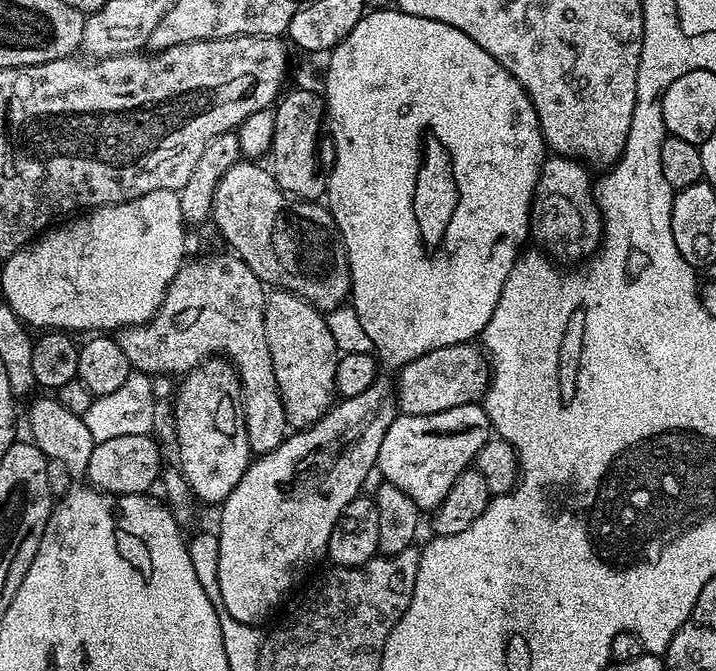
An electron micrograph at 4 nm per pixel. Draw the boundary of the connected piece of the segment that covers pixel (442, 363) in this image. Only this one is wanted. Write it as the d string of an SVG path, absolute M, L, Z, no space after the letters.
M475 343L442 346L422 354L422 358L414 358L414 362L399 369L394 380L396 404L406 416L438 414L454 406L477 403L487 392L489 379L490 361Z

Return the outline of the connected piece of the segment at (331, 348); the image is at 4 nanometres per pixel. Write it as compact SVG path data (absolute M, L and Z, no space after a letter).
M272 290L264 301L264 321L266 340L270 342L270 358L274 358L274 378L278 378L278 394L286 410L286 418L293 429L305 429L323 418L325 412L334 404L336 396L336 362L338 351L330 332L325 313L305 302L301 296L292 292Z

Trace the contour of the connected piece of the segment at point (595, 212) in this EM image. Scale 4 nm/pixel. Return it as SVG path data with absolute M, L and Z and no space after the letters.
M558 155L545 159L544 167L540 169L538 186L532 199L530 236L545 253L553 257L565 256L568 260L584 262L602 243L604 221L592 197L593 177L588 177L587 171L589 169L581 161Z

